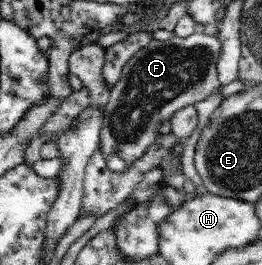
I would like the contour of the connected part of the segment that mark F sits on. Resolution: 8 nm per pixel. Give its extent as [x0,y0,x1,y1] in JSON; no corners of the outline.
[100,31,222,168]

